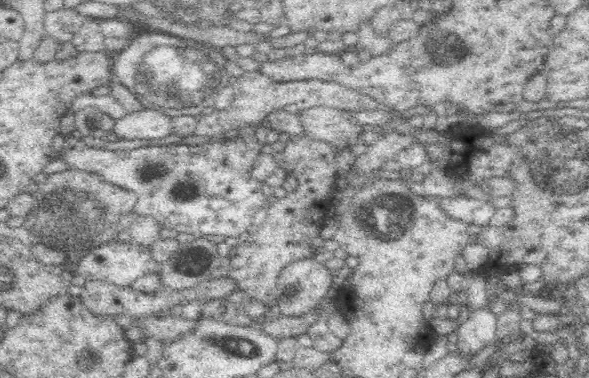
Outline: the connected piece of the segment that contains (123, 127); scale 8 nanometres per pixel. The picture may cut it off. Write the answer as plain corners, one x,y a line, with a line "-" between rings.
147,104
143,109
128,113
116,120
113,137
121,139
163,139
173,134
172,120
159,111
149,111
153,106

